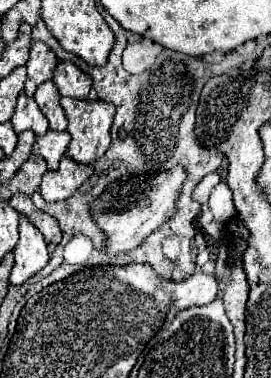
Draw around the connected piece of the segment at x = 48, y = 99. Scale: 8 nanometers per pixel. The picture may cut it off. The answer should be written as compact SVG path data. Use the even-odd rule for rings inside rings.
M46 81L36 89L34 101L38 103L40 111L46 115L50 121L52 131L66 131L66 115L60 105L60 93L52 81Z

